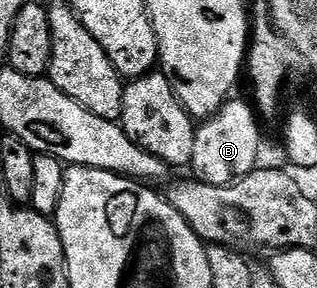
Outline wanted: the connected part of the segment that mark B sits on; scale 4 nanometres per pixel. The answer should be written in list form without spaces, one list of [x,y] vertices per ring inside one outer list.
[[[227,100],[218,113],[206,118],[195,130],[190,168],[195,169],[194,176],[198,180],[210,185],[231,185],[252,173],[260,164],[260,118],[246,100],[245,102],[235,100]]]

